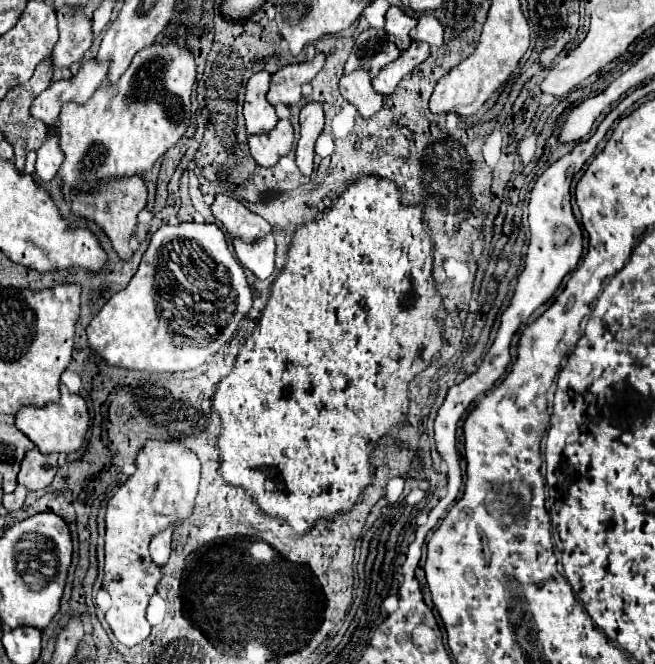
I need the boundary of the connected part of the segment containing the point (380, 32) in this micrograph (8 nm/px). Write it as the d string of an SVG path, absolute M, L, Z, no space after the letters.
M366 29L356 37L344 73L352 73L354 69L364 67L374 75L378 69L398 59L398 55L400 49L388 39L384 29Z

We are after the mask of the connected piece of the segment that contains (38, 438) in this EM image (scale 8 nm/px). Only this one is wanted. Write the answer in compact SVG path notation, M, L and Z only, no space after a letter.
M60 385L60 401L58 403L48 403L44 407L32 407L32 405L26 405L26 407L20 407L18 413L16 413L16 427L40 449L40 453L76 453L82 443L84 443L84 435L88 431L88 423L90 423L90 417L88 417L88 407L86 407L86 401L76 395L76 393L70 393L66 385Z

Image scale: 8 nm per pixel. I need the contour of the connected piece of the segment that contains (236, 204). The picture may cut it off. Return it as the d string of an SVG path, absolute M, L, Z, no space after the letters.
M216 195L216 201L212 203L212 213L226 227L230 237L256 241L272 231L268 221L264 221L260 215L252 213L248 207L228 195Z

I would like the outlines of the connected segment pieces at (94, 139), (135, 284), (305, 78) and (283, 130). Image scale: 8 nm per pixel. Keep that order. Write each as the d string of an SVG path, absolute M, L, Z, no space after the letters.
M170 37L166 41L156 41L150 47L144 47L132 59L126 73L112 85L108 85L108 77L100 83L96 93L86 103L64 103L64 109L58 117L58 133L60 147L64 151L64 163L60 167L60 175L66 187L74 187L72 191L84 189L92 191L96 181L106 177L130 177L134 173L148 171L160 155L164 155L178 139L186 133L190 125L190 93L196 81L196 61L190 51L186 39Z
M180 223L176 227L172 225L162 225L150 239L150 245L142 257L142 263L138 267L138 271L134 273L134 277L130 279L128 287L118 291L116 295L110 297L110 301L102 307L102 311L90 321L88 325L88 343L90 347L102 355L110 365L116 367L126 367L126 369L138 369L138 371L148 371L148 373L176 373L178 369L186 367L190 369L190 341L172 341L172 333L168 337L168 333L164 335L164 325L172 325L172 323L192 323L192 325L240 325L240 321L244 319L244 315L252 309L252 291L250 285L246 283L246 275L240 267L240 263L234 259L234 255L228 251L226 241L224 241L224 233L220 231L218 225L214 223Z
M316 53L314 59L304 61L304 63L294 63L286 65L280 71L272 75L270 91L268 91L268 101L272 105L284 103L284 105L294 105L300 101L302 85L310 83L314 75L322 69L324 65L324 53Z
M278 121L278 125L264 135L250 135L248 145L254 161L260 167L272 167L280 157L284 157L294 143L294 129L290 121Z

